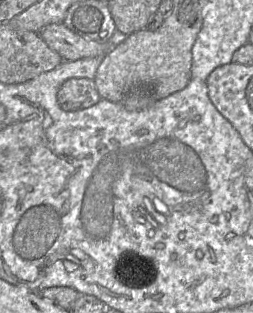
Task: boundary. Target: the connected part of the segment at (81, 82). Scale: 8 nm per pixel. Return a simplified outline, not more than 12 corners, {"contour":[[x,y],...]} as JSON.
{"contour":[[73,78],[60,87],[64,111],[89,108],[101,100],[94,79]]}

